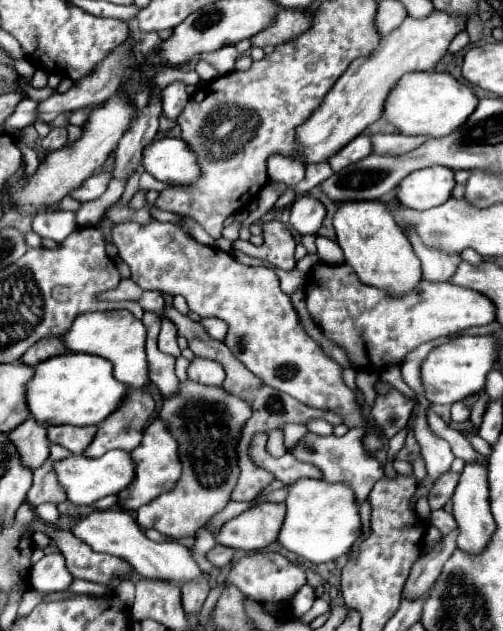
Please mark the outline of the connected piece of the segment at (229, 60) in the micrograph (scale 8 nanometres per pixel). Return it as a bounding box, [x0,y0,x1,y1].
[200,45,238,75]

